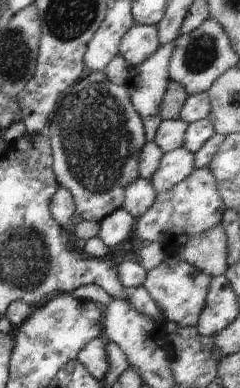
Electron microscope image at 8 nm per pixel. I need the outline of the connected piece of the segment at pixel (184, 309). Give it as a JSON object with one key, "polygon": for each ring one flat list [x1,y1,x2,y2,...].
{"polygon":[[180,259,174,265,164,261,154,269,147,270,143,287,148,291,166,321,177,323,178,326,197,326,209,295,211,282,212,278,209,275,196,269,195,265]]}

